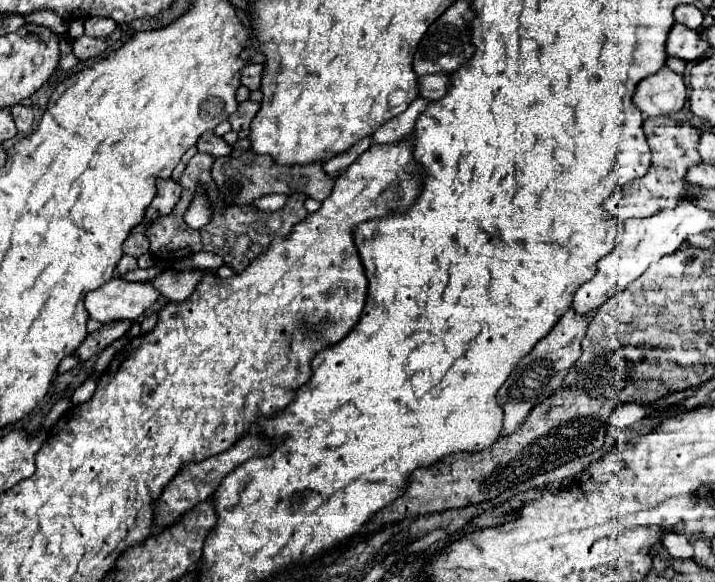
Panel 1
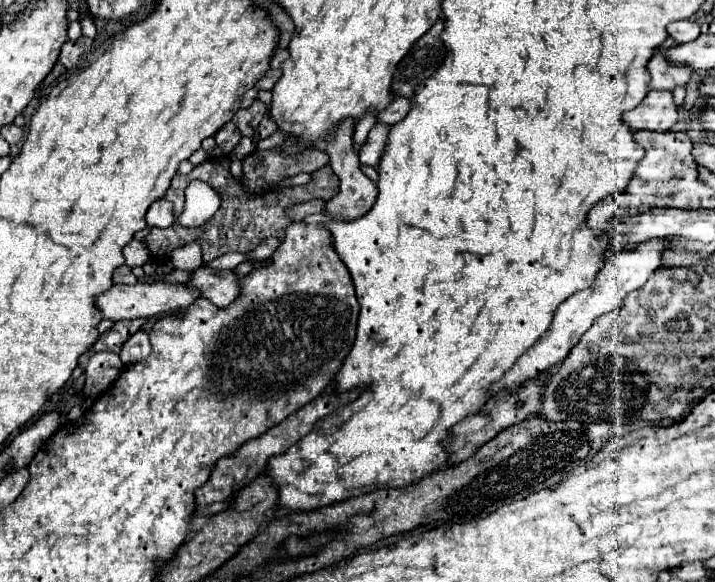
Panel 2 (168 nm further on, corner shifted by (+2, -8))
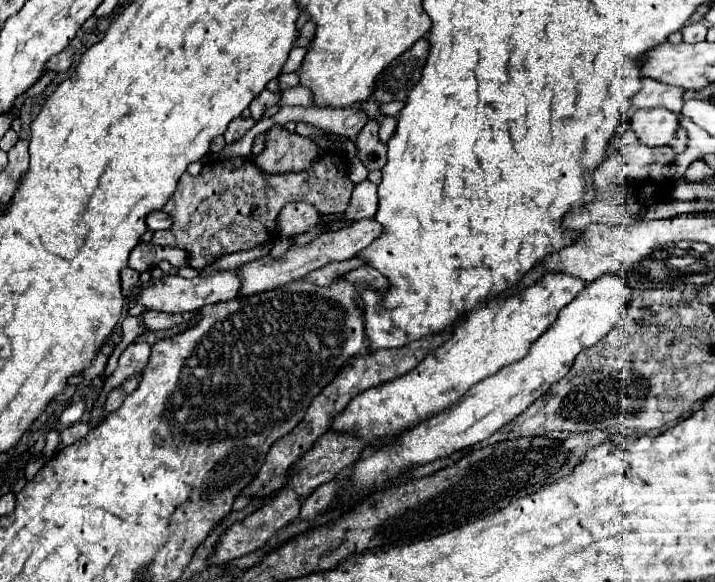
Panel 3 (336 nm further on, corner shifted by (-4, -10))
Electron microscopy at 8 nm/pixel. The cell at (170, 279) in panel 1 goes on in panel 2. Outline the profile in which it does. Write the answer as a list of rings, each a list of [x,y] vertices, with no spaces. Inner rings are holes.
[[[203,265],[191,273],[191,279],[185,285],[197,289],[201,297],[209,299],[217,307],[227,307],[239,295],[237,283],[239,279],[231,271],[215,271]]]

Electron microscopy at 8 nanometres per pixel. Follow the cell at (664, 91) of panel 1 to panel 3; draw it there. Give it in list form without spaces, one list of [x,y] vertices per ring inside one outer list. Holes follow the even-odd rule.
[[[663,107],[657,109],[637,109],[629,121],[637,139],[649,147],[667,145],[679,127],[677,115]]]

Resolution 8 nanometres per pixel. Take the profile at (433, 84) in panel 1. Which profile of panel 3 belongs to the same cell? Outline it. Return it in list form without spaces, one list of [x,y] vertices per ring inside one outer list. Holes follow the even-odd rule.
[[[371,119],[355,139],[357,157],[367,167],[367,171],[381,171],[387,163],[387,145],[377,141],[377,127],[379,123]]]

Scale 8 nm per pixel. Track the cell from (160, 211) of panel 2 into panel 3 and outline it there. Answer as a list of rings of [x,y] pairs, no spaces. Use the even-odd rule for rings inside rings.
[[[155,211],[151,215],[147,215],[147,227],[151,231],[159,231],[159,229],[167,229],[171,227],[171,217],[163,211]]]

